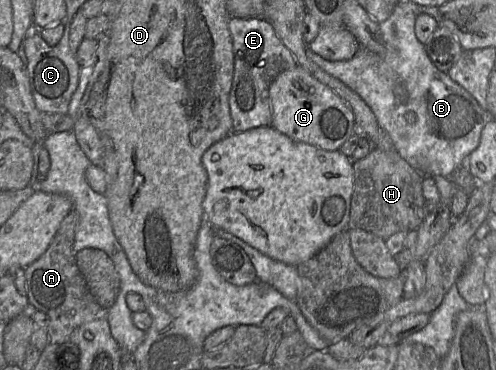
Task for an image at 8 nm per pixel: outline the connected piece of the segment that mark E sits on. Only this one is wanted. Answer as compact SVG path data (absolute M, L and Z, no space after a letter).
M231 17L228 28L234 54L234 73L229 93L232 131L243 132L260 126L271 126L269 87L280 73L297 66L297 61L265 18Z

